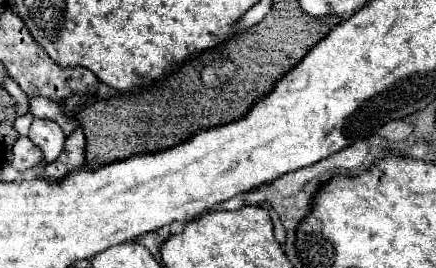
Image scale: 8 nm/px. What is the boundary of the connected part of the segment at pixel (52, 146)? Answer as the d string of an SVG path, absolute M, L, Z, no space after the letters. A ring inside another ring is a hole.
M33 119L29 129L29 139L43 149L45 161L55 161L63 149L65 133L51 119Z

